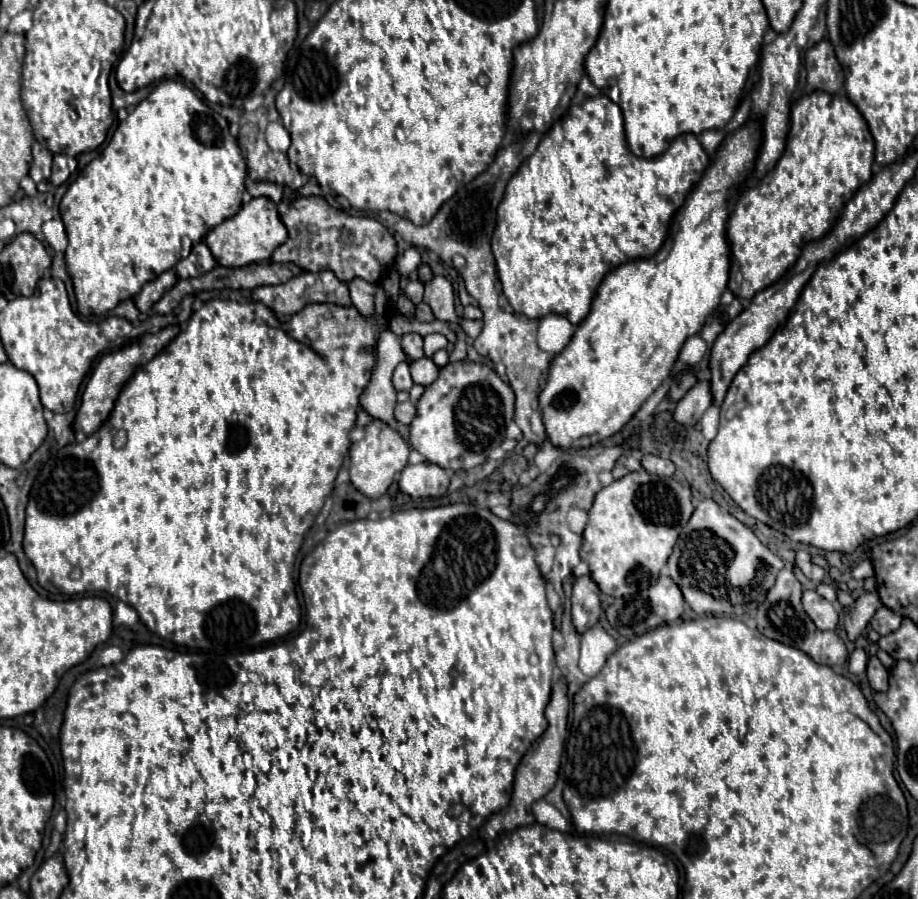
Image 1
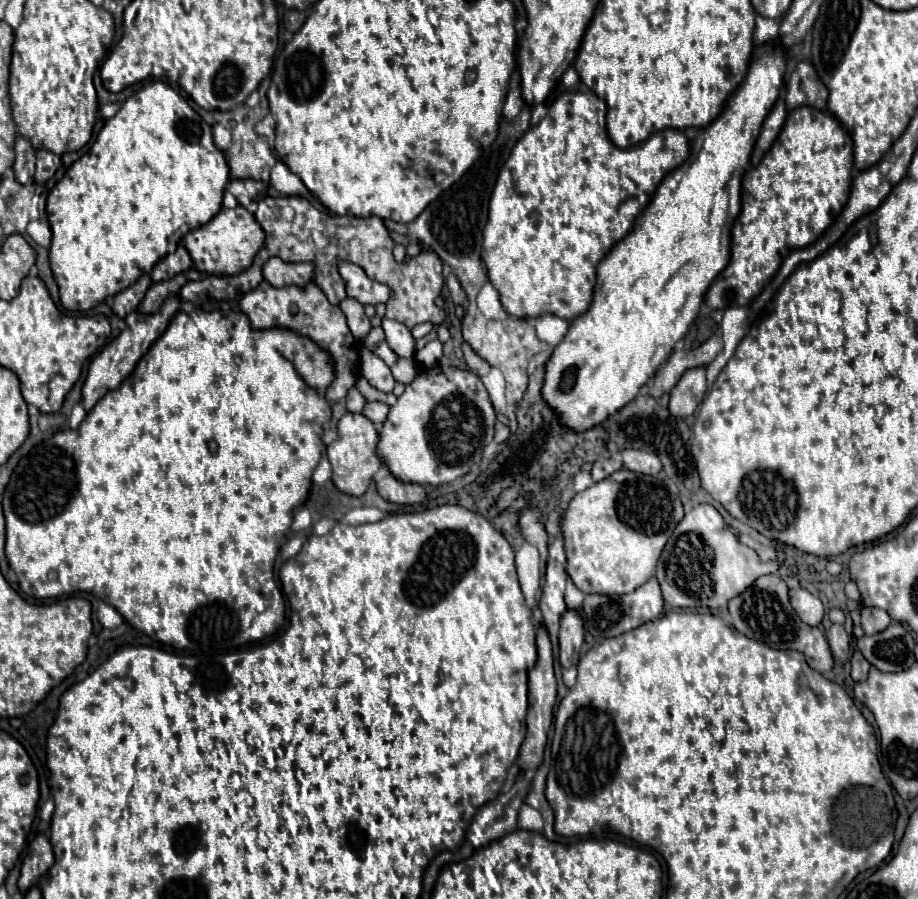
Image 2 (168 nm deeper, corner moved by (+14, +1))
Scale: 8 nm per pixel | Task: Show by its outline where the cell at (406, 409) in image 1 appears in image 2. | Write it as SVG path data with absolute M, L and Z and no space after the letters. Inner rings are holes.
M369 402L365 404L363 408L363 416L367 416L375 426L381 426L387 418L387 412L389 412L389 406L387 404L381 404L381 402Z

